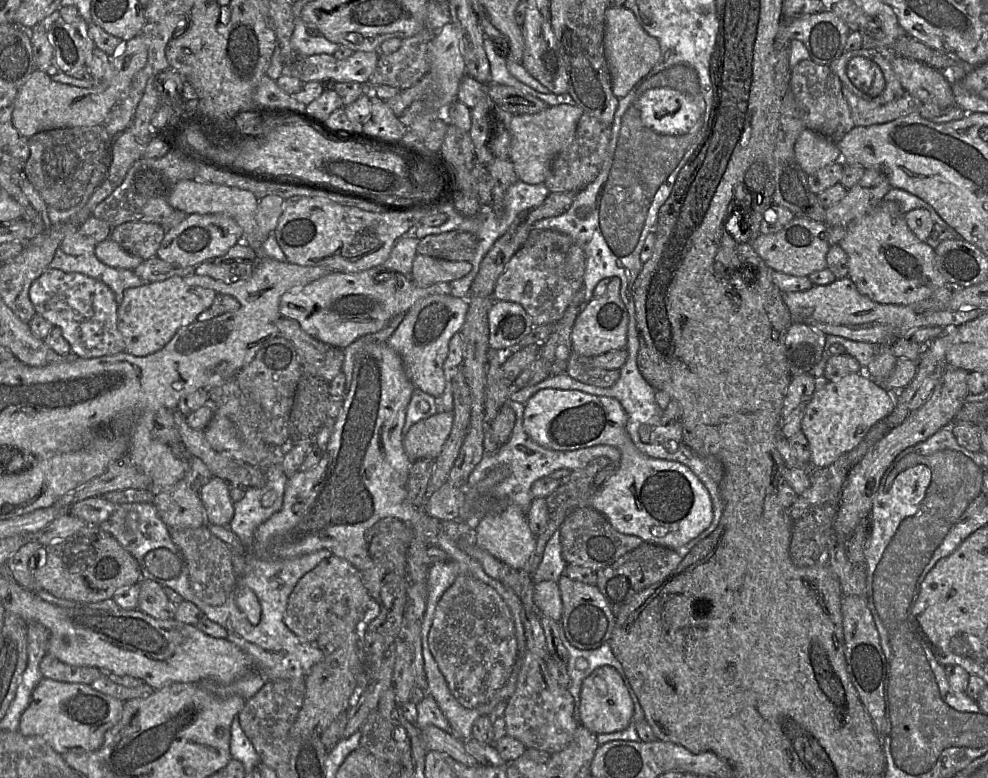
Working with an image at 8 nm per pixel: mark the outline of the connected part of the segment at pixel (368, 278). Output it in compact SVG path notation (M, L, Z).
M374 267L362 271L362 272L356 272L356 273L345 273L345 272L331 272L330 274L323 276L313 282L310 282L308 284L306 284L305 286L302 286L298 289L291 289L290 291L287 291L286 293L284 293L281 298L280 298L280 302L279 302L279 312L281 317L283 318L287 318L287 319L292 319L295 320L299 323L300 327L302 328L302 330L304 332L306 332L308 335L310 335L311 337L325 343L328 344L330 346L336 347L336 348L340 348L340 349L345 349L347 346L349 346L351 343L353 343L354 341L356 341L357 339L368 335L368 334L373 334L376 332L381 331L384 327L386 327L391 321L392 319L394 319L397 315L405 315L405 313L407 313L409 311L409 309L419 300L421 300L422 298L432 295L432 294L438 294L438 295L450 295L450 286L448 282L439 282L439 283L435 283L432 284L430 286L427 287L419 287L416 284L414 284L414 282L412 281L411 278L406 278L403 274L396 272L396 271L383 271L383 272L390 272L391 274L393 274L393 277L396 277L398 279L398 284L400 286L397 285L397 283L395 282L395 278L392 278L391 280L388 281L383 281L383 282L377 282L376 280L376 276L382 272L378 272L378 269L374 269Z

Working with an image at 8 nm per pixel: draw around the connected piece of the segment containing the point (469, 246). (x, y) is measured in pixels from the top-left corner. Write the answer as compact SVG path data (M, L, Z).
M453 230L424 237L418 242L417 253L449 261L471 262L476 248L476 235Z

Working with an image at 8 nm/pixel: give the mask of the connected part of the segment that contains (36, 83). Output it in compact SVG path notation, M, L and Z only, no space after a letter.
M140 33L126 41L116 56L111 57L107 77L91 88L79 88L56 82L46 72L35 69L19 89L12 112L12 123L20 136L27 139L43 131L104 125L113 106L123 97L135 75L148 59L147 39Z

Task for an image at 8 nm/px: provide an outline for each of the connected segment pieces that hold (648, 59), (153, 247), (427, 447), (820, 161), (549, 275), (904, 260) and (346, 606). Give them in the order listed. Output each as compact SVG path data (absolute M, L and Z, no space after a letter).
M624 6L607 8L605 12L604 48L612 79L612 92L619 99L625 97L661 58L659 41L645 32L634 13Z
M125 222L114 227L110 239L143 260L156 257L165 229L156 223Z
M453 411L436 413L414 423L403 437L403 447L411 461L435 460L447 440L453 424Z
M809 129L799 135L794 154L797 163L808 176L841 160L841 152L836 143Z
M548 229L532 231L498 278L493 299L520 304L534 327L555 324L583 287L585 267L584 250L570 236Z
M882 201L864 216L858 218L846 228L845 237L839 246L847 254L848 277L858 291L871 300L882 304L910 305L932 296L934 291L943 286L946 280L935 265L934 249L916 238L908 228L904 214L896 202Z
M331 555L322 560L315 568L307 572L291 592L285 611L285 624L301 640L316 643L318 637L327 629L328 614L349 615L359 621L363 619L371 597L362 583L361 571L344 558Z

